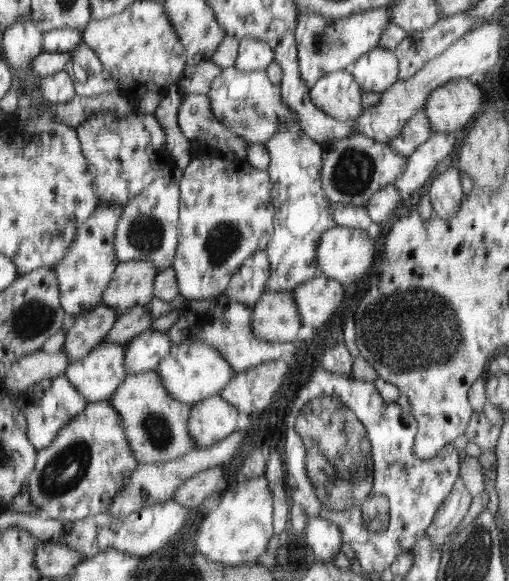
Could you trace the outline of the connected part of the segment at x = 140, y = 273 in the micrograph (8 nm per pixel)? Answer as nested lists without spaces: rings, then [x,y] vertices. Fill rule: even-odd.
[[[147,260],[119,262],[103,292],[102,303],[118,312],[133,306],[146,306],[154,297],[158,269]]]

